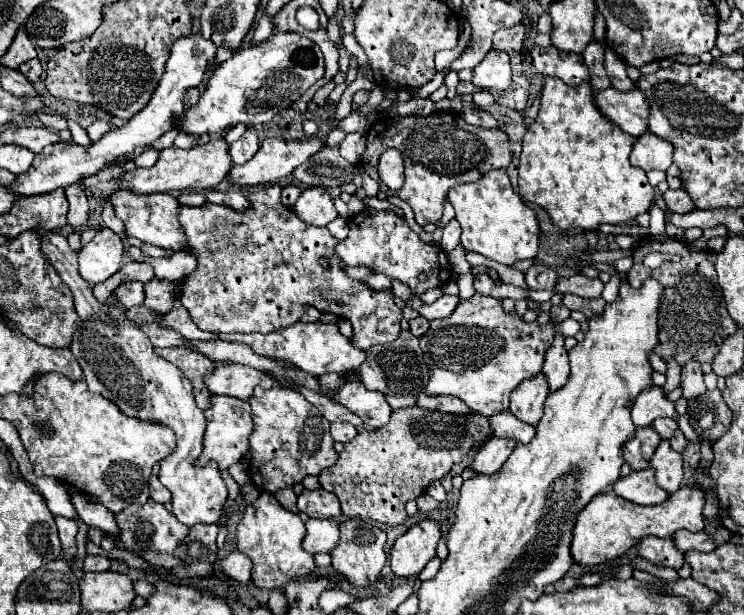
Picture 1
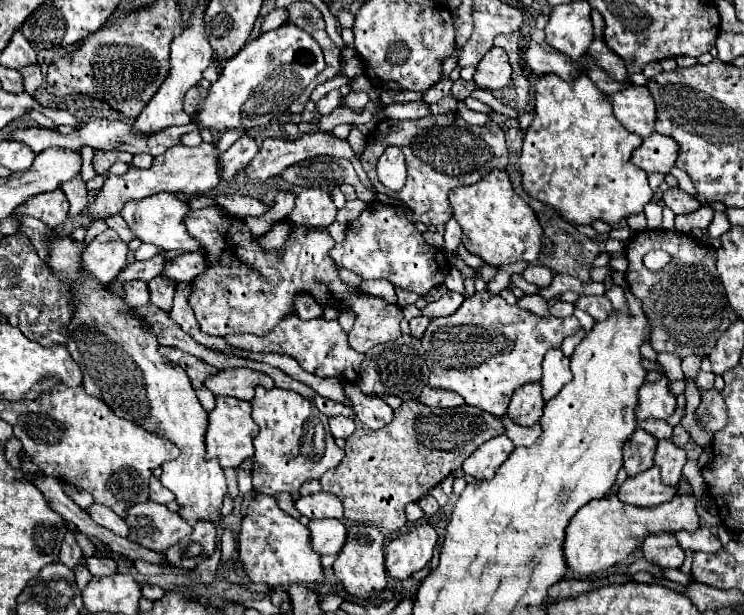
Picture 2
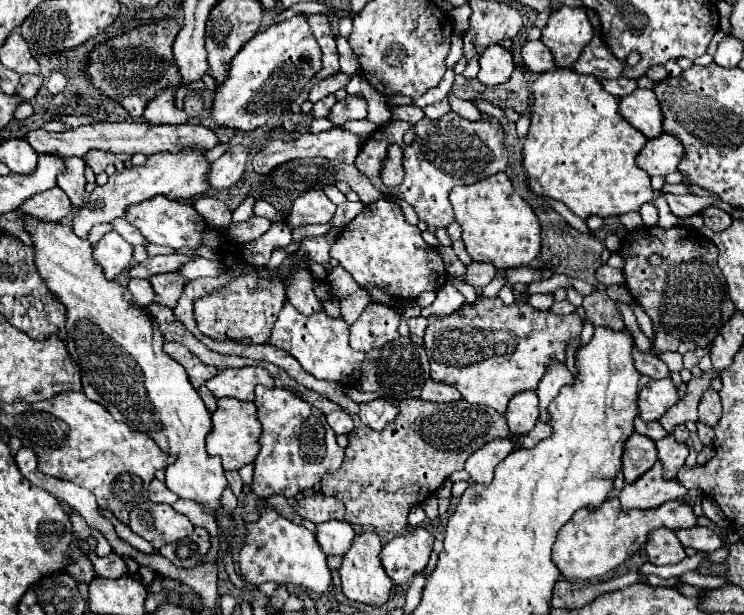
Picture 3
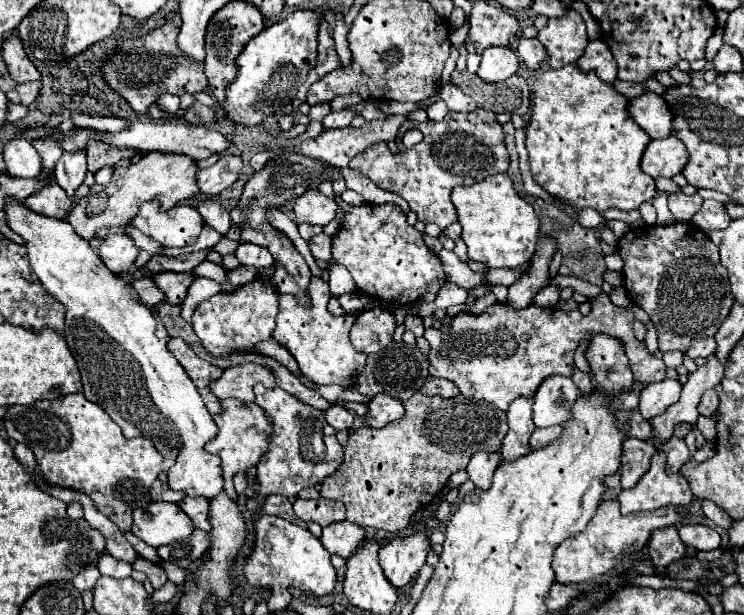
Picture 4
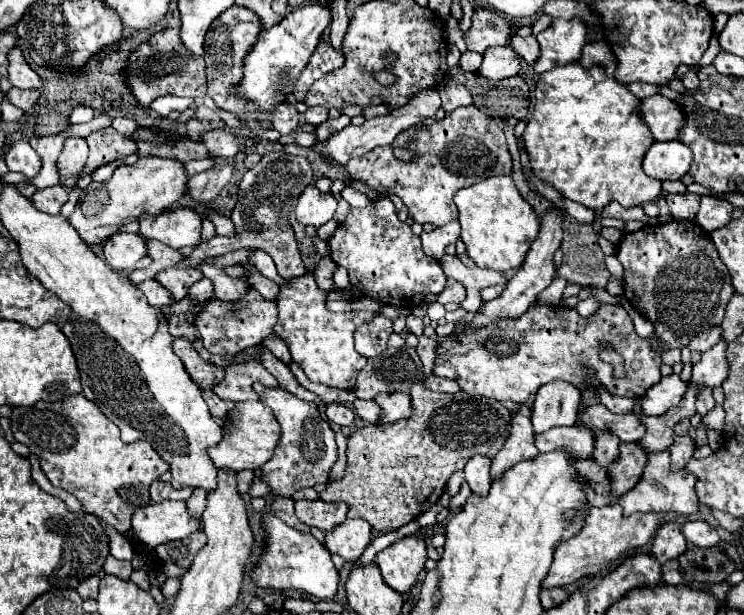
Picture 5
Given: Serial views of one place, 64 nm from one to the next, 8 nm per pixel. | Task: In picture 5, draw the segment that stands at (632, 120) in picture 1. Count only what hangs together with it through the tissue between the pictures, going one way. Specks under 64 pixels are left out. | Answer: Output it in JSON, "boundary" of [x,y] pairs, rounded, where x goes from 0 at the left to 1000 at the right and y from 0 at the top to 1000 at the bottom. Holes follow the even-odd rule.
{"boundary":[[[882,153],[860,163],[858,185],[871,202],[879,228],[911,228],[911,211],[919,202],[919,185],[903,163]]]}

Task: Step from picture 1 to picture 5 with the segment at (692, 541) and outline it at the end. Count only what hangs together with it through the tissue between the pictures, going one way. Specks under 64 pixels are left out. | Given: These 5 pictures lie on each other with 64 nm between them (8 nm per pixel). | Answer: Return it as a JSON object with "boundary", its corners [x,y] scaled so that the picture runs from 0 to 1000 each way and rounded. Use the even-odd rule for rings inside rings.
{"boundary":[[[946,846],[922,849],[917,855],[917,865],[919,865],[922,881],[927,881],[930,888],[938,888],[938,891],[957,891],[960,885],[968,881],[965,865],[954,852],[949,852]]]}

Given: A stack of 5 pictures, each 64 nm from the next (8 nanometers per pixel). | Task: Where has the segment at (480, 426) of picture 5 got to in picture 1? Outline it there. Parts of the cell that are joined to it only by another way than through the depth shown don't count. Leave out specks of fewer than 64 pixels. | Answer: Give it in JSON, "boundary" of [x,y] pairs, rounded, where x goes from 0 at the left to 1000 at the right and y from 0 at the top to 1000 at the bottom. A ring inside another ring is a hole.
{"boundary":[[[562,660],[530,667],[516,696],[484,699],[481,709],[462,722],[462,735],[446,761],[438,761],[427,780],[430,790],[454,807],[460,836],[468,842],[497,842],[522,855],[546,846],[546,816],[570,803],[573,793],[605,767],[640,719],[661,709],[656,680],[645,673],[602,676],[575,670]]]}

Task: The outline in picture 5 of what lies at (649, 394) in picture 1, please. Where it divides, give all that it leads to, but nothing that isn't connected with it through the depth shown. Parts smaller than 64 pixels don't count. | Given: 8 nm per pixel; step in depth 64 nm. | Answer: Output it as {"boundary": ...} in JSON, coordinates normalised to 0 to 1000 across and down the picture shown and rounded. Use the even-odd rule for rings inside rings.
{"boundary":[[[911,608],[892,611],[884,624],[871,631],[871,637],[866,644],[858,647],[860,660],[863,660],[863,673],[866,676],[887,676],[887,673],[892,673],[898,663],[909,660],[917,650],[922,631],[925,628],[914,618]]]}

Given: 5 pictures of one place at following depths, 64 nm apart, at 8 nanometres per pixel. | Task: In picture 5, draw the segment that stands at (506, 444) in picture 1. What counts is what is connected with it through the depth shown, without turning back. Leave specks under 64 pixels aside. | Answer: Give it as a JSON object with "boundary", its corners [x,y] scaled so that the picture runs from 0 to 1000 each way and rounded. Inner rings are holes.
{"boundary":[[[634,741],[634,748],[624,758],[624,771],[626,771],[626,784],[632,787],[634,800],[653,807],[661,787],[661,771],[659,771],[659,754],[661,748],[656,741]]]}

